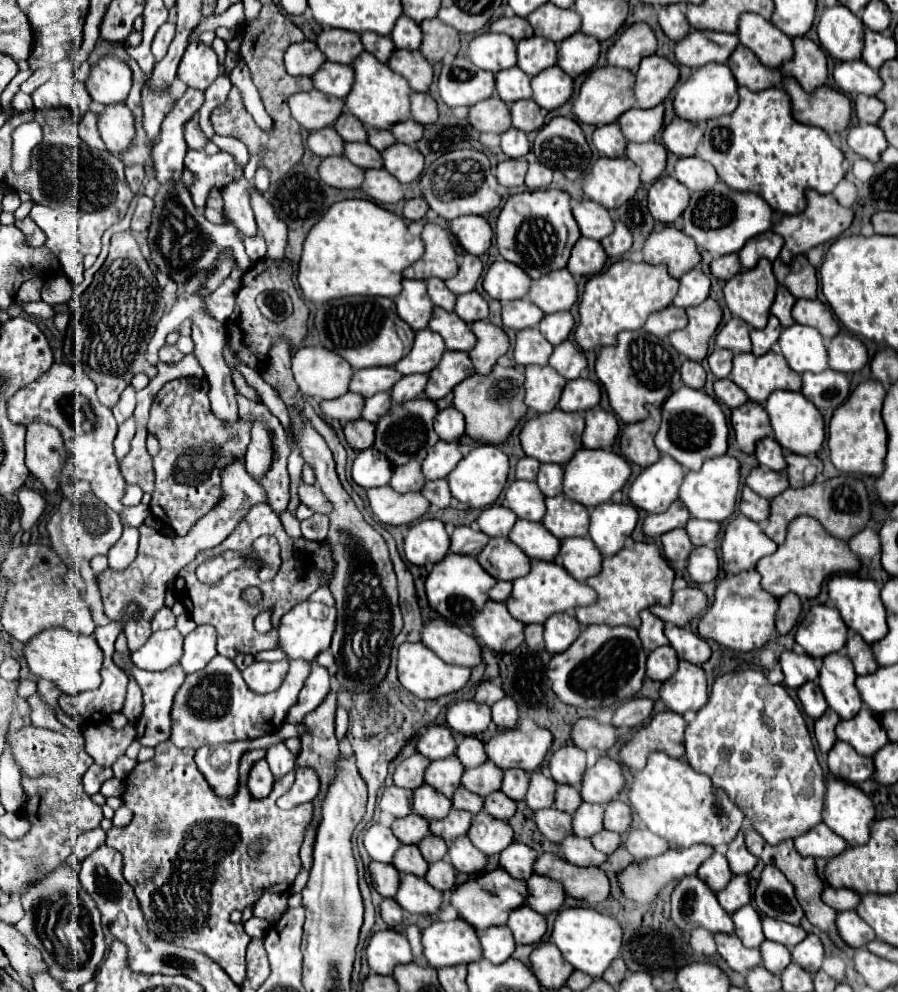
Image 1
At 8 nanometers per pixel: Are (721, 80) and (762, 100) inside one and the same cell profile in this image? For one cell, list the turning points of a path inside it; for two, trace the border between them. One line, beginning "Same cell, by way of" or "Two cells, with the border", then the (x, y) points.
Two cells, with the border (704, 124), (709, 119), (714, 119), (715, 117), (721, 115), (731, 114), (733, 111), (735, 111), (739, 104), (738, 86)

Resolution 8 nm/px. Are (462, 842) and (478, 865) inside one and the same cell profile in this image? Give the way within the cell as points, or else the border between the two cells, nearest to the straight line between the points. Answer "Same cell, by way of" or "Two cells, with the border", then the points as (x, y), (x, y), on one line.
Same cell, by way of (465, 857)

